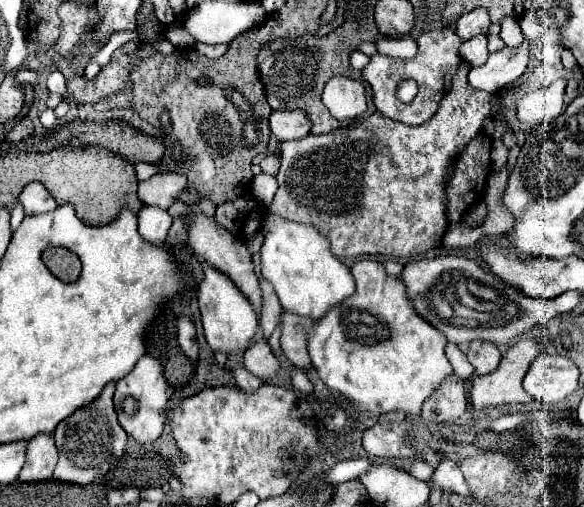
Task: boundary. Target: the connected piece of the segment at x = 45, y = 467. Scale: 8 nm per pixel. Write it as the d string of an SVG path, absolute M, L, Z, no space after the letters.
M37 434L27 442L27 458L21 468L21 482L49 480L57 464L57 448L51 434Z

